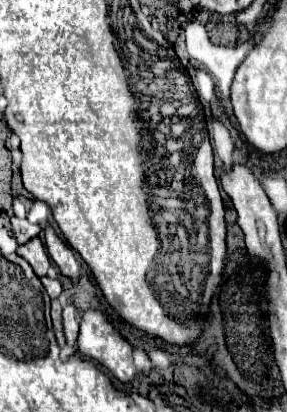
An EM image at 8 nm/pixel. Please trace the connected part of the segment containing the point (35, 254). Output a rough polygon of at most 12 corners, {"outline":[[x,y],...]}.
{"outline":[[39,238],[19,246],[17,254],[43,278],[51,258]]}

